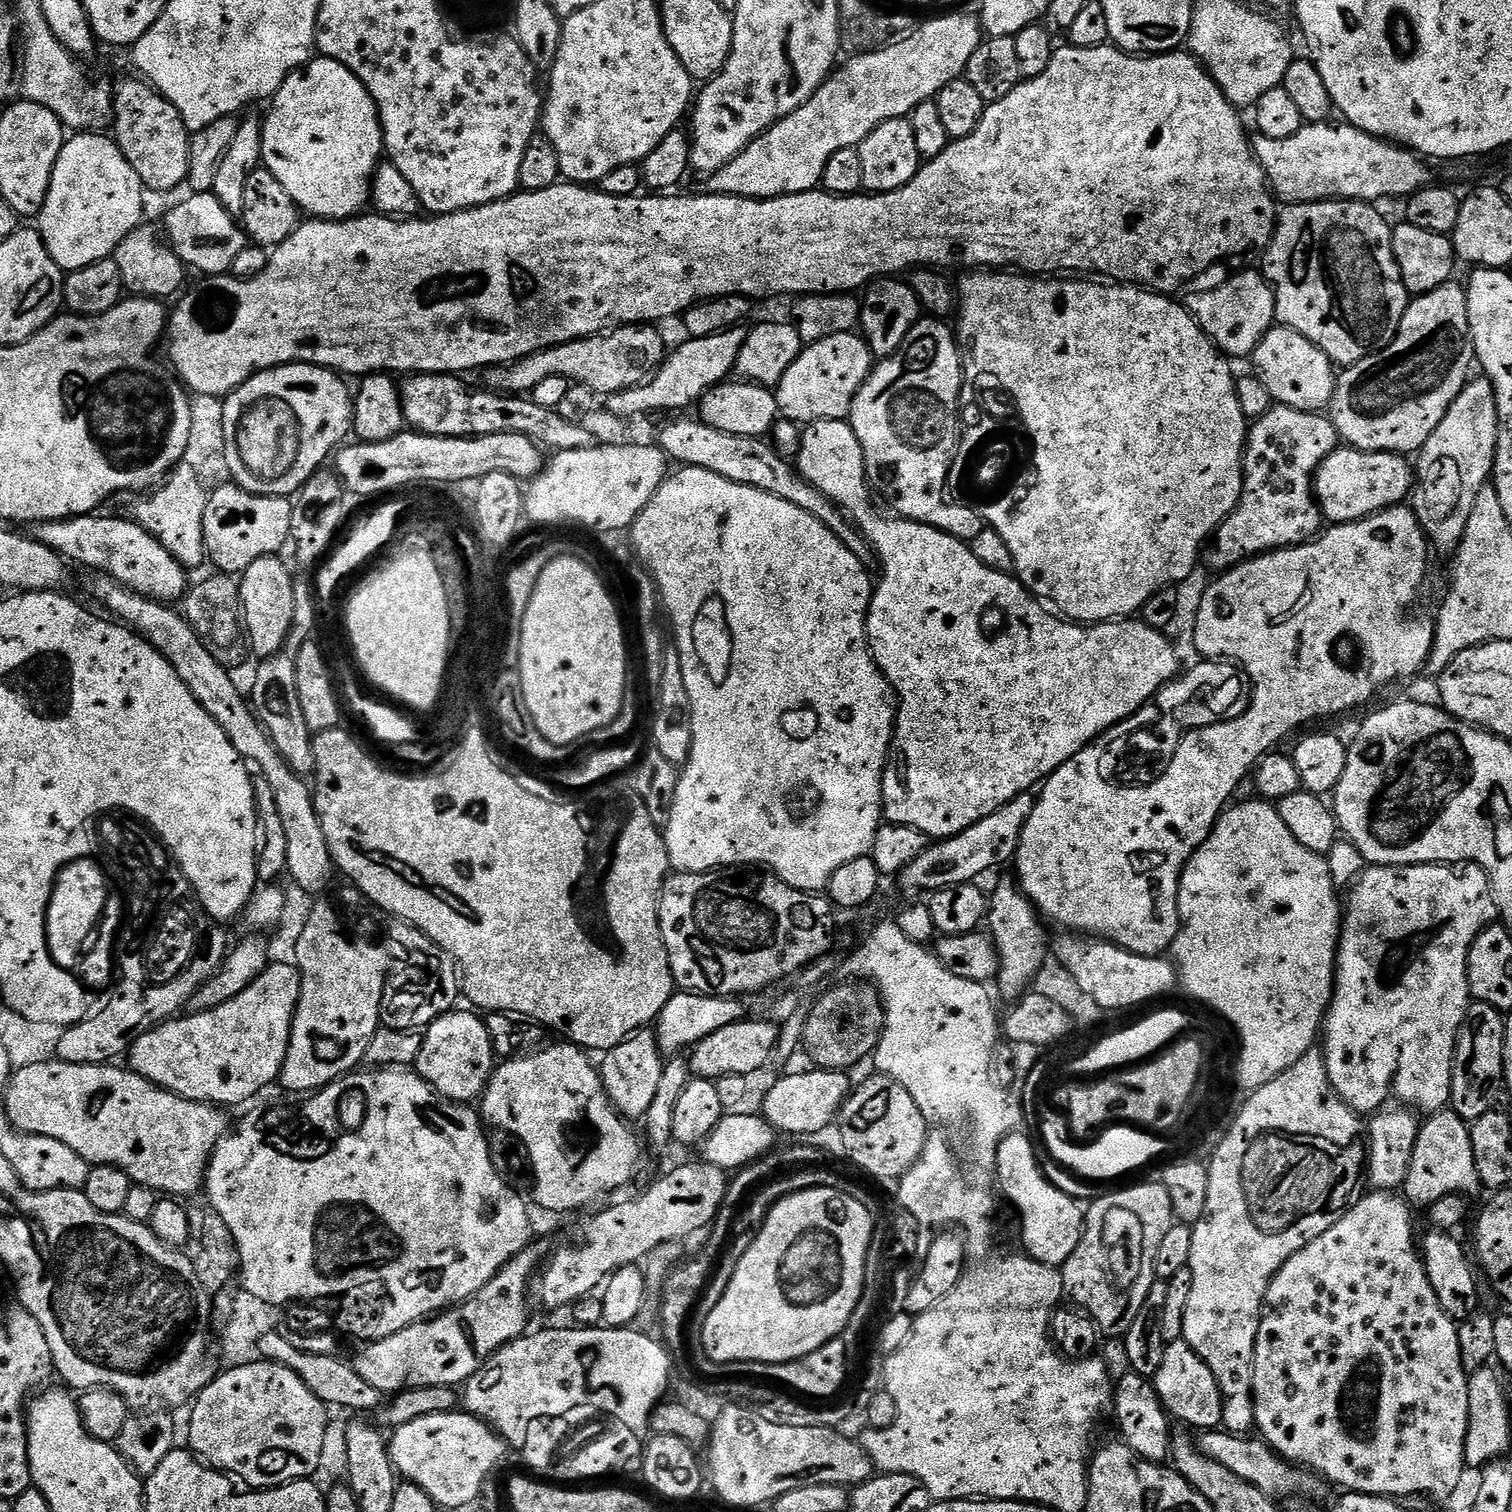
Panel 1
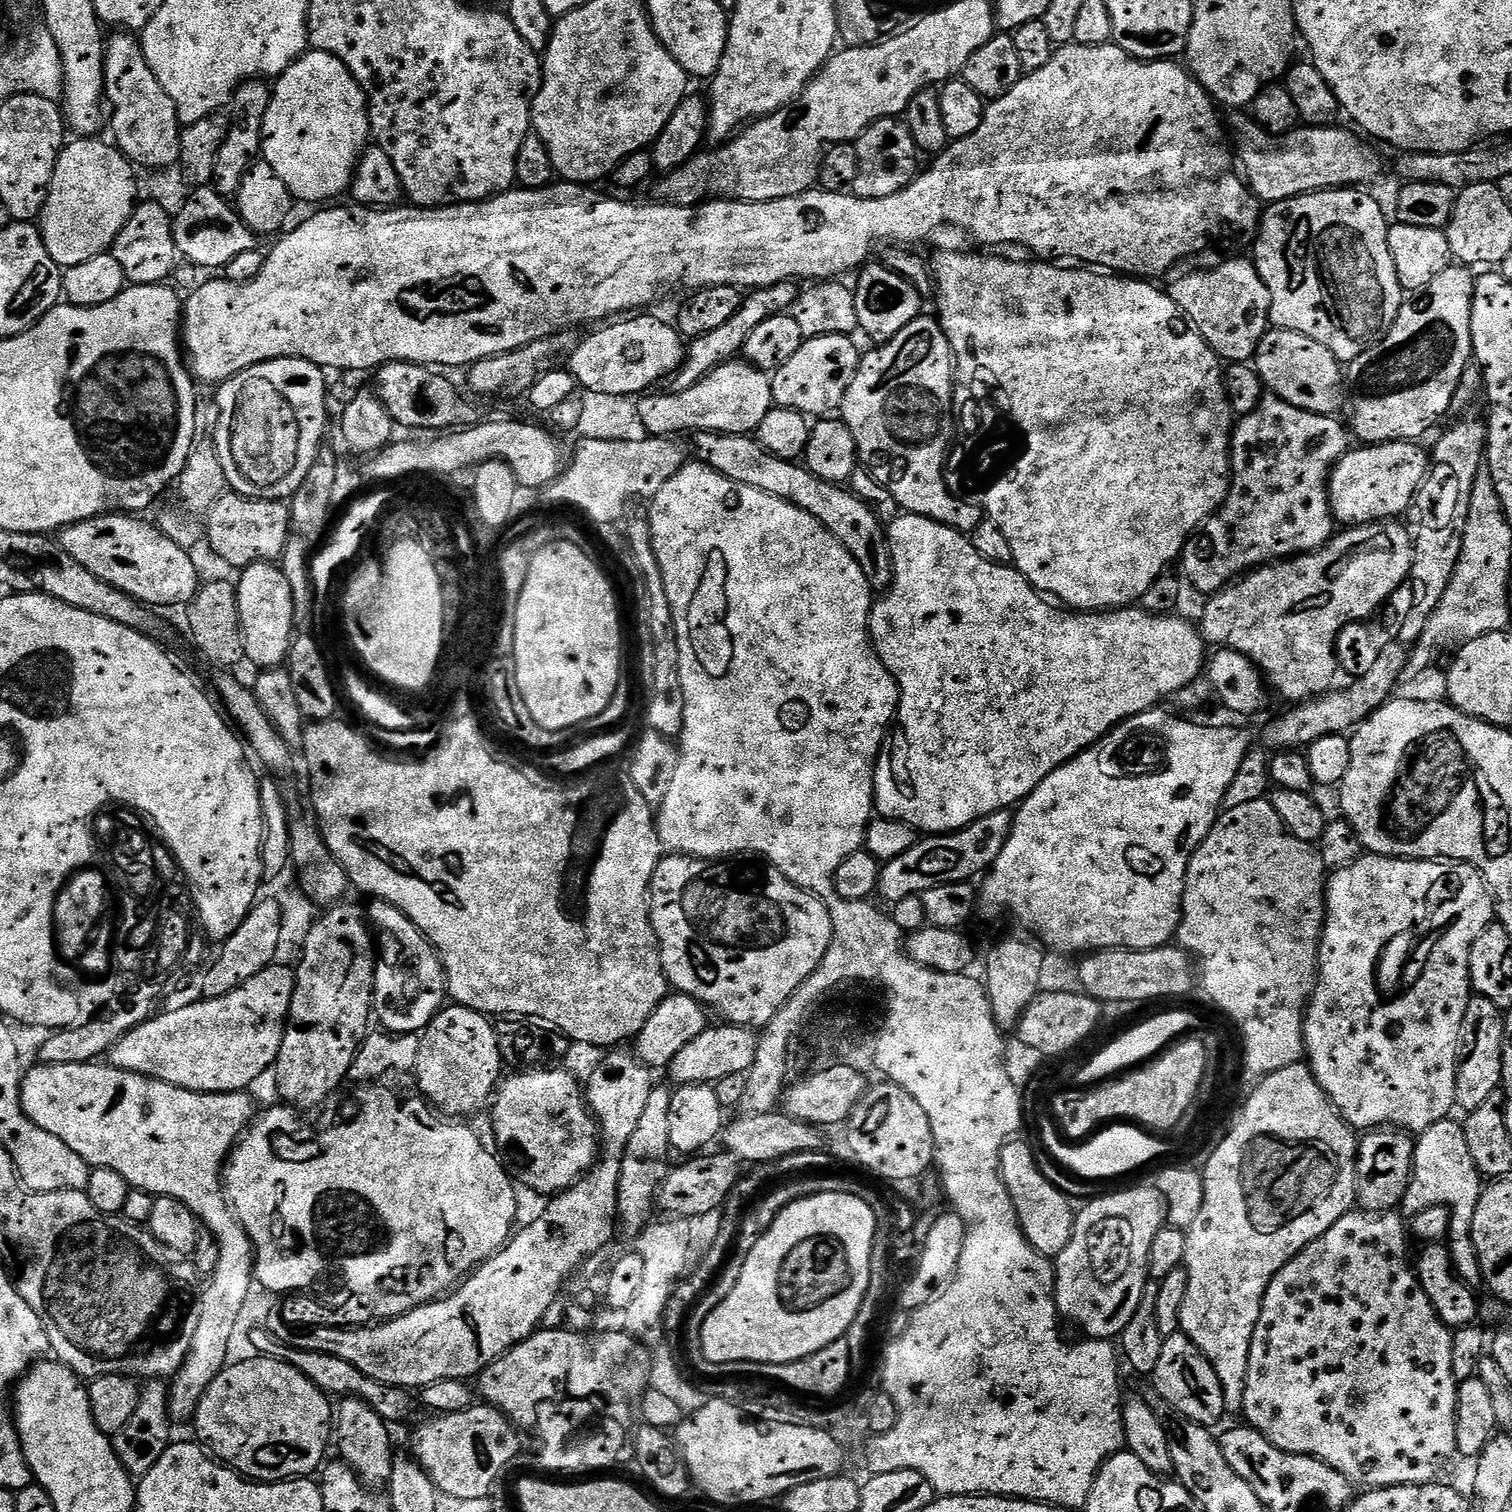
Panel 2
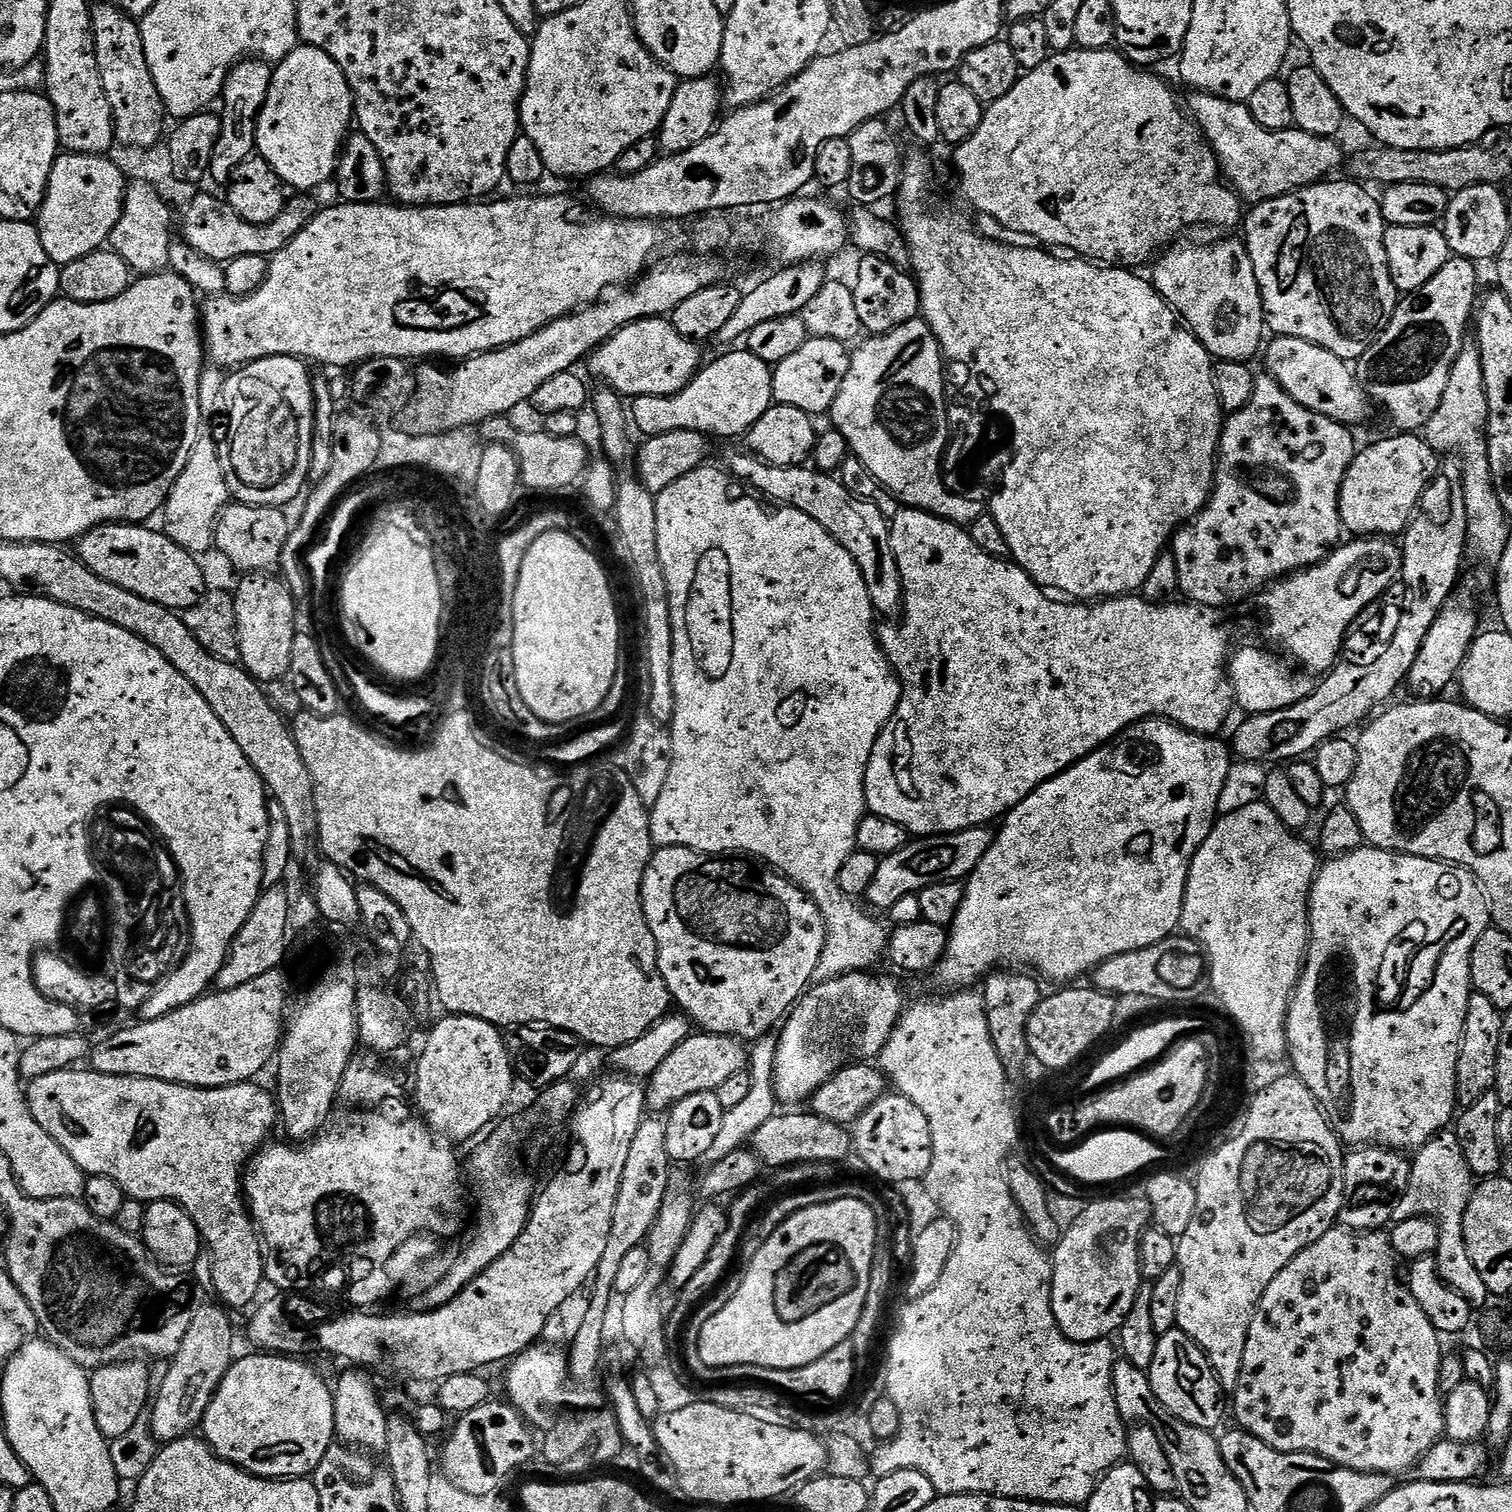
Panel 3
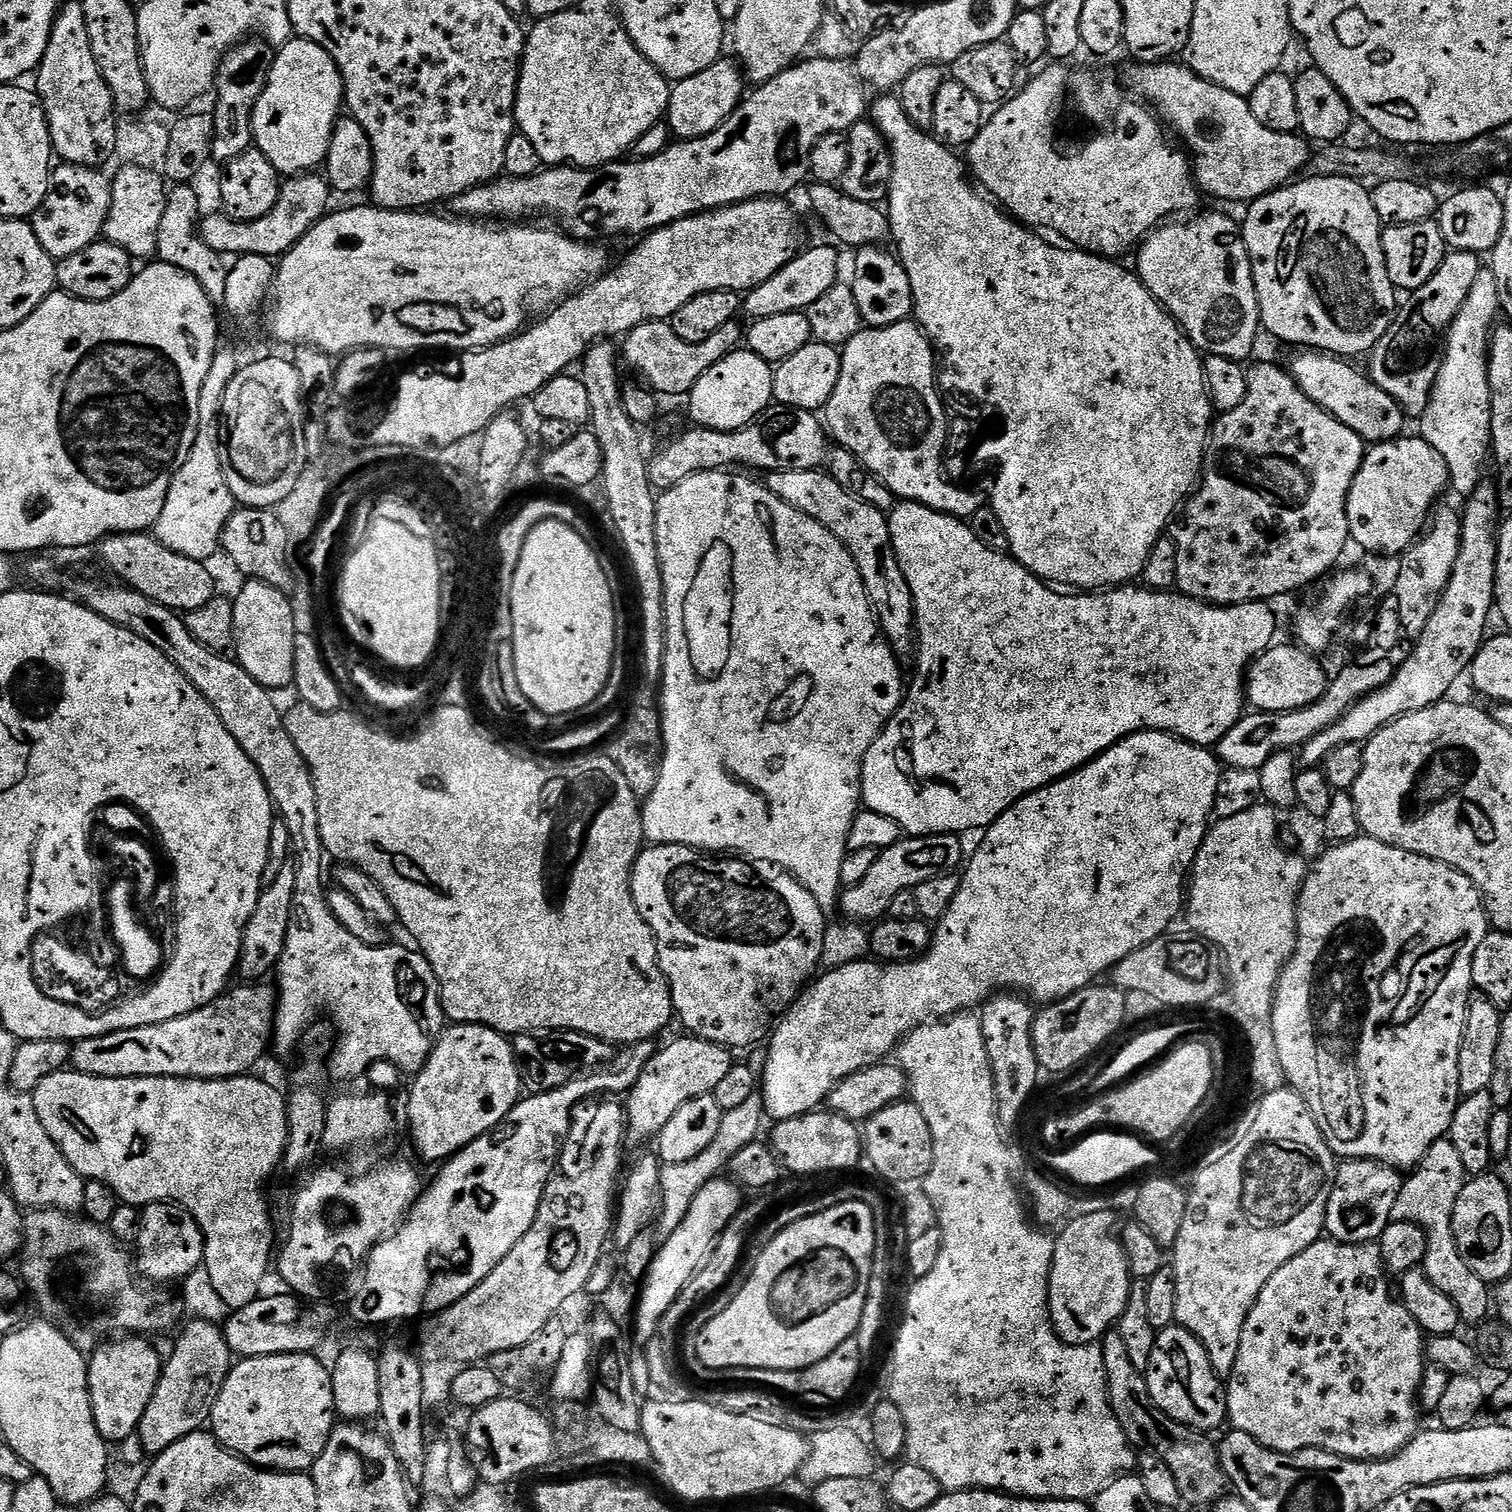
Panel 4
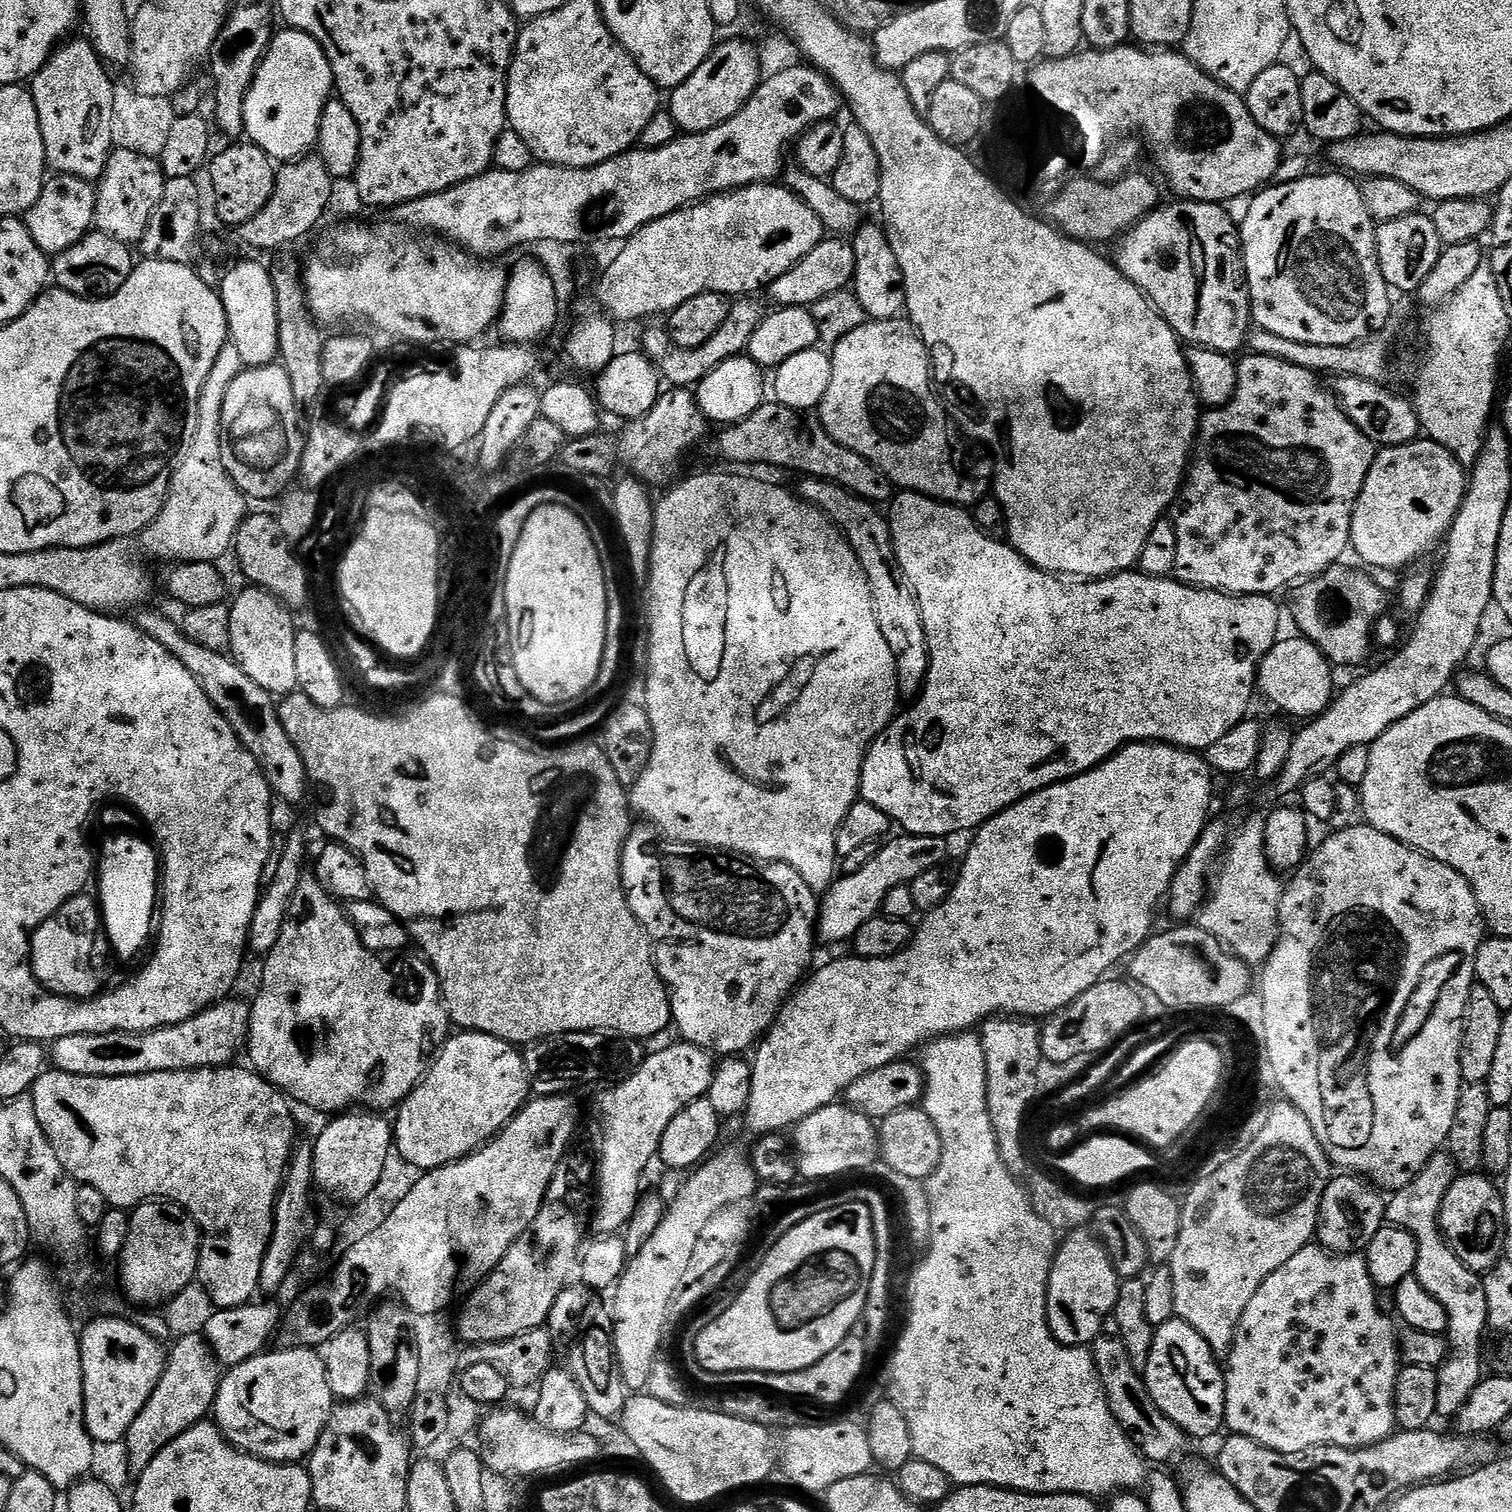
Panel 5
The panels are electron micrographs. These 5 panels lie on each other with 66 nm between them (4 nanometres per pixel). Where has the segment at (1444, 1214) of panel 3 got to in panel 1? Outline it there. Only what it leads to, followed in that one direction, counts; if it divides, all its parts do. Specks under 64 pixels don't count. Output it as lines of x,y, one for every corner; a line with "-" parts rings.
1451,1110
1433,1112
1420,1125
1420,1133
1414,1142
1414,1150
1410,1158
1410,1170
1402,1189
1402,1196
1413,1209
1427,1210
1438,1198
1446,1196
1471,1197
1471,1192
1481,1191
1478,1166
1474,1162
1474,1146
1472,1145
1472,1129
1469,1121

